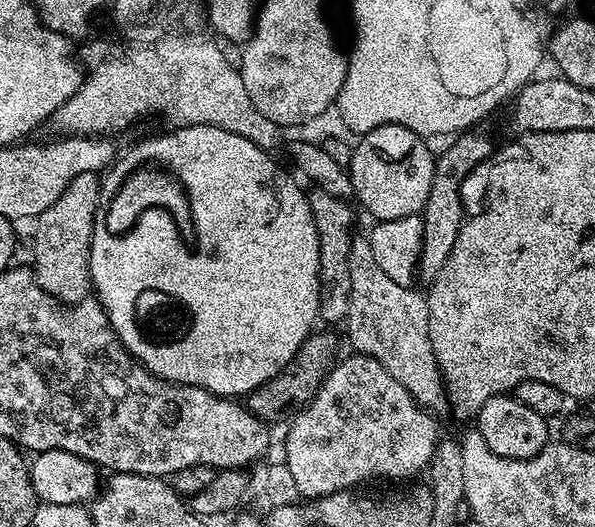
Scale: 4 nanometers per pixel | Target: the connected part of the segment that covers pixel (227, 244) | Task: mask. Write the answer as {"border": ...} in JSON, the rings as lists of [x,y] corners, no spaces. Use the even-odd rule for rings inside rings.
{"border":[[[181,126],[172,129],[170,132],[172,134],[163,134],[160,136],[160,138],[147,138],[144,140],[144,142],[137,143],[136,146],[128,152],[128,154],[120,153],[118,157],[116,157],[110,169],[106,171],[105,177],[102,179],[102,189],[107,192],[114,192],[118,190],[124,178],[126,178],[131,171],[140,169],[140,167],[142,167],[144,164],[158,164],[160,167],[166,168],[172,175],[174,175],[174,177],[179,179],[180,184],[183,185],[183,189],[187,191],[187,199],[191,205],[191,215],[195,221],[193,237],[199,241],[199,246],[204,250],[205,253],[215,254],[211,258],[212,263],[206,258],[205,255],[194,254],[193,251],[187,250],[186,244],[179,239],[179,234],[181,235],[180,227],[176,226],[175,219],[172,218],[167,211],[150,210],[149,212],[142,214],[141,217],[136,220],[135,226],[125,234],[111,234],[105,228],[96,228],[92,232],[90,285],[95,288],[97,288],[97,286],[104,286],[104,288],[107,289],[101,292],[98,291],[97,294],[100,304],[103,305],[103,311],[107,313],[107,319],[109,319],[111,322],[111,326],[113,329],[115,329],[116,334],[118,334],[119,341],[122,342],[124,348],[127,349],[131,354],[131,357],[134,358],[135,361],[141,363],[149,373],[157,375],[158,378],[165,379],[166,382],[179,382],[182,386],[196,386],[197,388],[205,388],[209,392],[213,392],[222,398],[234,398],[239,400],[244,396],[251,394],[254,390],[258,389],[259,386],[265,384],[267,381],[273,380],[275,377],[277,377],[277,375],[287,367],[289,362],[293,360],[295,356],[297,356],[298,350],[301,348],[303,342],[306,341],[306,339],[310,337],[313,331],[316,329],[317,325],[315,325],[315,322],[317,323],[317,319],[319,318],[319,237],[317,236],[317,228],[315,227],[315,221],[313,220],[311,209],[307,203],[307,194],[305,193],[305,190],[302,190],[302,188],[299,187],[298,184],[295,183],[285,171],[278,170],[278,168],[275,167],[274,160],[271,159],[274,157],[272,157],[268,151],[262,150],[262,148],[257,144],[253,144],[253,140],[245,140],[245,136],[237,136],[237,132],[229,132],[225,128],[217,128],[216,126]],[[231,270],[235,274],[248,274],[248,276],[251,278],[263,278],[257,279],[256,282],[238,282],[238,280],[235,278],[227,279],[227,277],[229,277],[231,274]]]}

